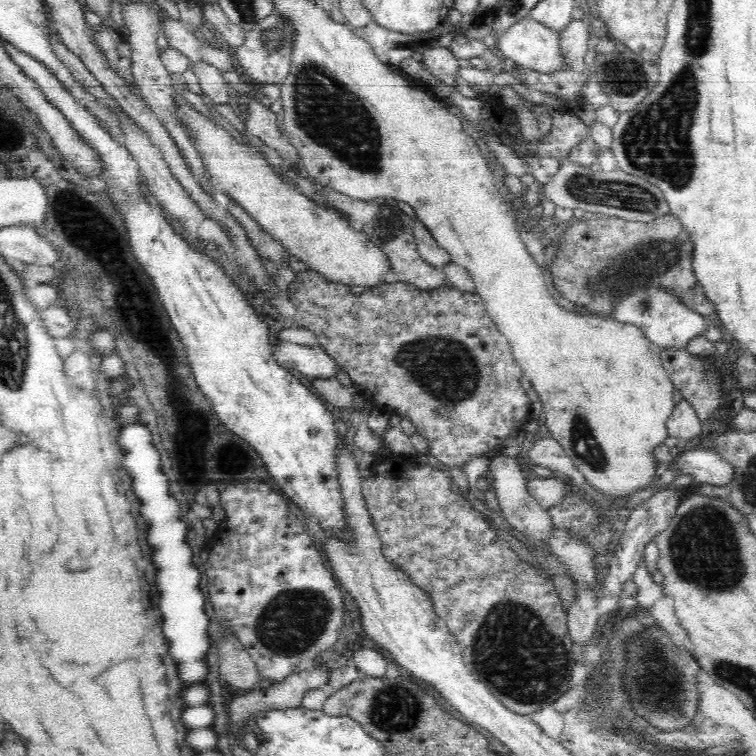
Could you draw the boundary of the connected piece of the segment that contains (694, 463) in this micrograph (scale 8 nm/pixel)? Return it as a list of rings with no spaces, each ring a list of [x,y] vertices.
[[[712,448],[684,451],[672,462],[679,474],[690,474],[699,484],[722,486],[735,475],[735,468]]]

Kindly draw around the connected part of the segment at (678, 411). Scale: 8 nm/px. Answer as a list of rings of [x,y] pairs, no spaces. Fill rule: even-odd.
[[[687,400],[674,406],[670,419],[666,422],[668,435],[682,441],[689,441],[702,431],[702,422]]]

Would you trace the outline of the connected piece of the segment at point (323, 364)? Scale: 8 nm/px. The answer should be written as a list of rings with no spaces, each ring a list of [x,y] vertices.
[[[276,341],[276,363],[286,370],[298,370],[308,378],[332,378],[340,370],[338,364],[321,347],[300,346]]]

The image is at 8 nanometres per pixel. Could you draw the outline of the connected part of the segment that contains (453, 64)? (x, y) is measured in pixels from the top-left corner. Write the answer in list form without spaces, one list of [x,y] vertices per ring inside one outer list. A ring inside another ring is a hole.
[[[443,46],[432,47],[422,52],[422,66],[438,80],[442,80],[446,86],[457,89],[460,67],[458,58],[452,54],[449,48]]]

